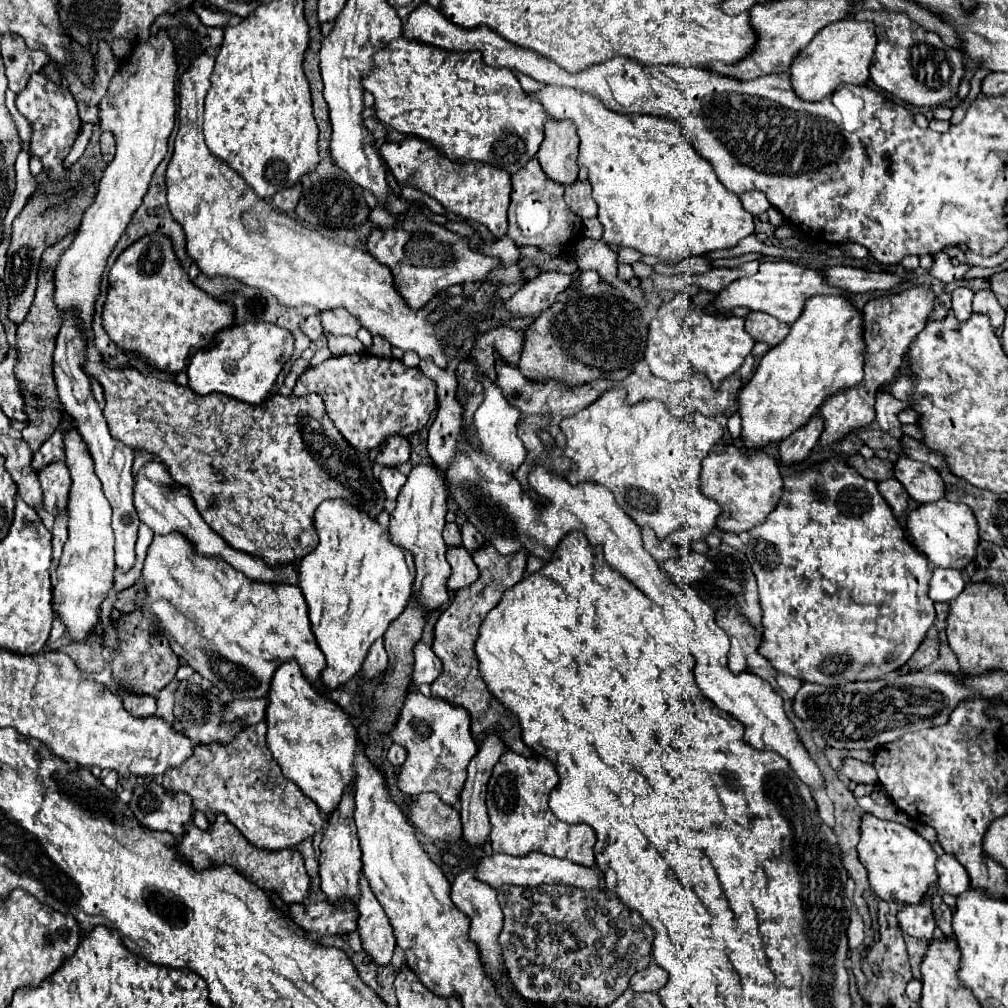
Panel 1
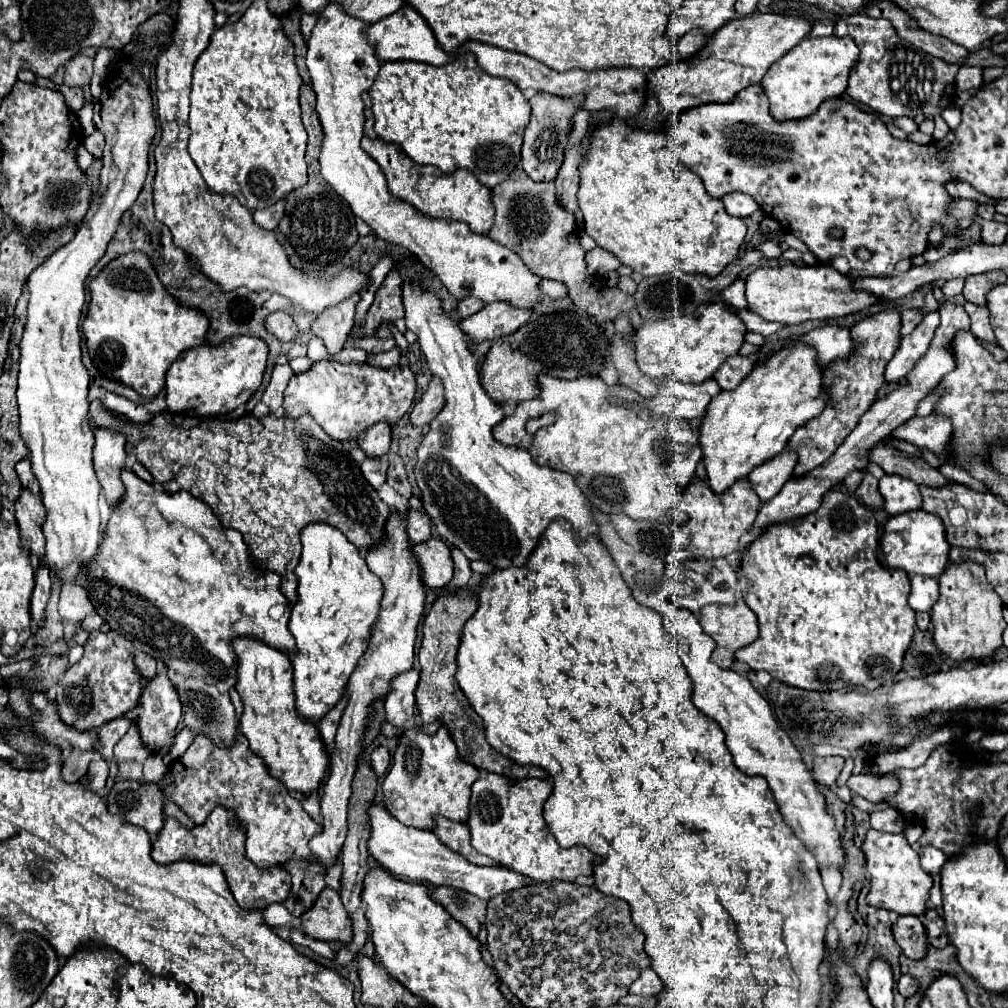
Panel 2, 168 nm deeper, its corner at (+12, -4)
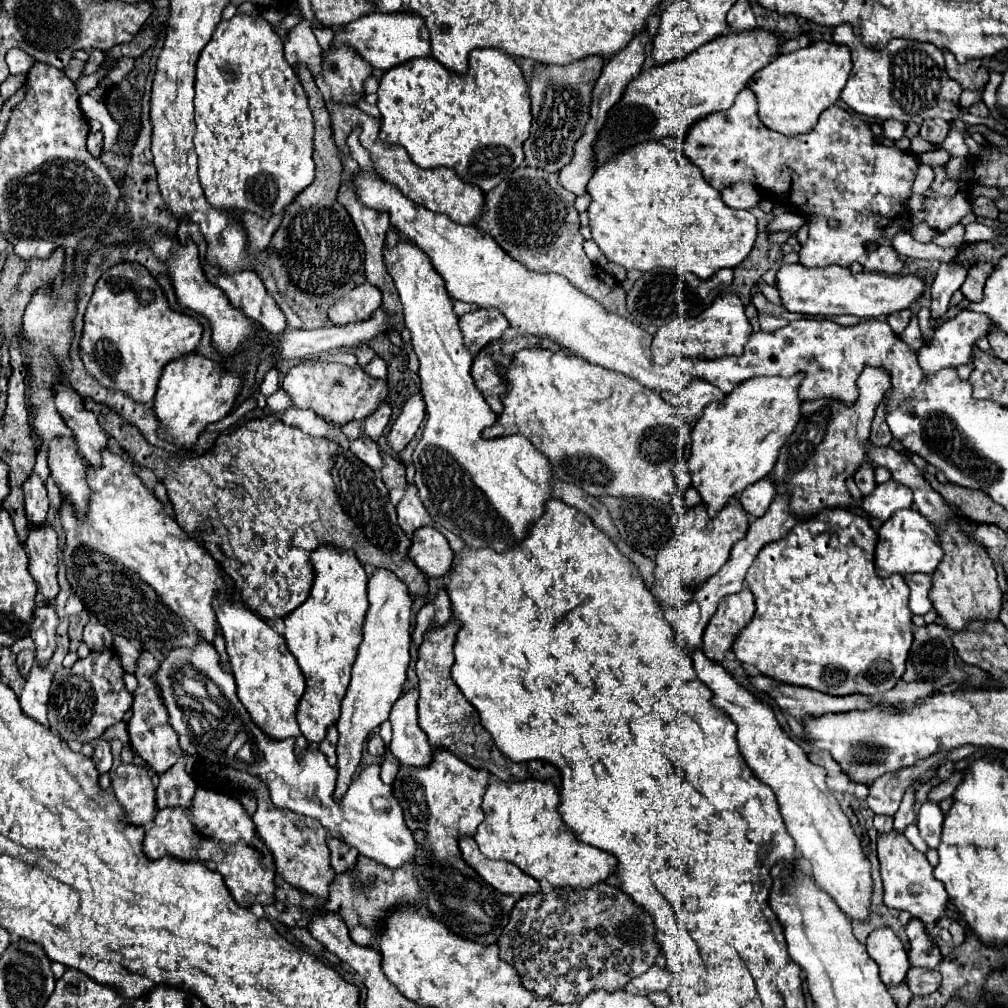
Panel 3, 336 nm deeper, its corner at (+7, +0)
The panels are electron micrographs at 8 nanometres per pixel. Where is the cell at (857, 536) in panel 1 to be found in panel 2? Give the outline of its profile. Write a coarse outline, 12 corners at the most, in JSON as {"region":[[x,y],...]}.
{"region":[[837,490],[743,552],[735,658],[815,692],[893,684],[909,576]]}

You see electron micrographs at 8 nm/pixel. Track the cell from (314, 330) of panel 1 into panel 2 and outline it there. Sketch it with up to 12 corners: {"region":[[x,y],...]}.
{"region":[[271,312],[267,332],[283,342],[293,342],[297,326],[285,312]]}

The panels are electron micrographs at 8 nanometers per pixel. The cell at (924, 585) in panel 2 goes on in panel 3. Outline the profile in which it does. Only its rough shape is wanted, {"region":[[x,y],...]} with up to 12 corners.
{"region":[[930,574],[906,576],[910,612],[926,614],[930,602]]}

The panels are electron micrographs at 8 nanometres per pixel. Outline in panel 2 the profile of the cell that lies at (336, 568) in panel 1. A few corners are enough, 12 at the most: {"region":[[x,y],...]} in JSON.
{"region":[[337,528],[301,532],[295,710],[317,724],[367,650],[381,584]]}

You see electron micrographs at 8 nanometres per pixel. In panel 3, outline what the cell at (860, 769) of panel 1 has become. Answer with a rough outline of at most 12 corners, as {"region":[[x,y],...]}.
{"region":[[950,750],[868,784],[872,812],[894,816],[908,786]]}

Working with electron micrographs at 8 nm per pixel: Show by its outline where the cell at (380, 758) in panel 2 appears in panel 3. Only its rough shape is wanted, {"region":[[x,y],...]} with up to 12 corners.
{"region":[[378,734],[368,740],[374,758],[386,756],[386,744]]}

